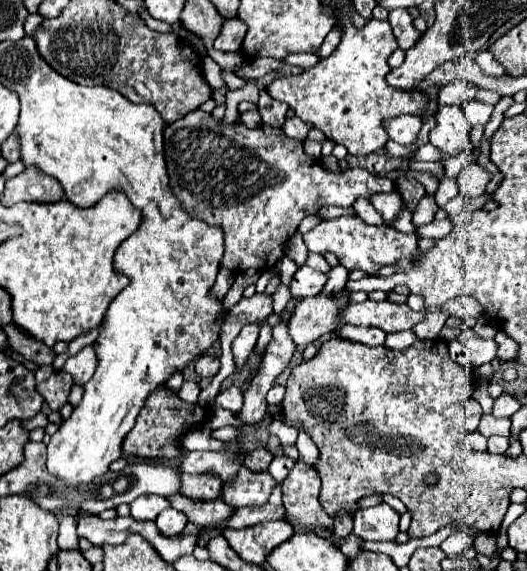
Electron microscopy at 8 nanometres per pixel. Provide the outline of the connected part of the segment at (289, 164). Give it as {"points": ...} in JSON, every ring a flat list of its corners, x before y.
{"points":[[194,110,164,130,166,164,172,192,184,204,188,214,204,220,210,226,220,226,226,238,226,252,222,258,222,268,228,270,248,270,256,268,260,272,274,268,274,264,284,256,288,238,298,230,304,216,318,212,322,206,352,206,356,198,370,198,376,192,394,192,394,182,370,174,364,168,350,168,348,172,328,172,320,166,316,158,304,154,304,144,292,140,282,128,272,128,260,124,250,130,242,122,226,124,214,120,202,110]]}

